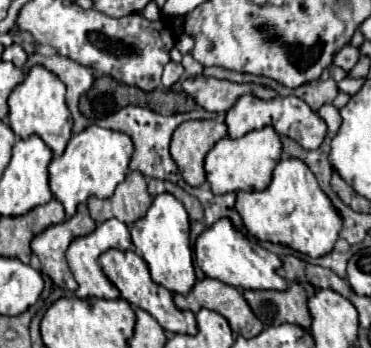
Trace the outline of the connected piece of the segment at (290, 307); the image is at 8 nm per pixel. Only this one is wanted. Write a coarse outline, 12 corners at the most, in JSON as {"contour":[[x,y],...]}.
{"contour":[[312,284],[244,290],[264,326],[310,328]]}

